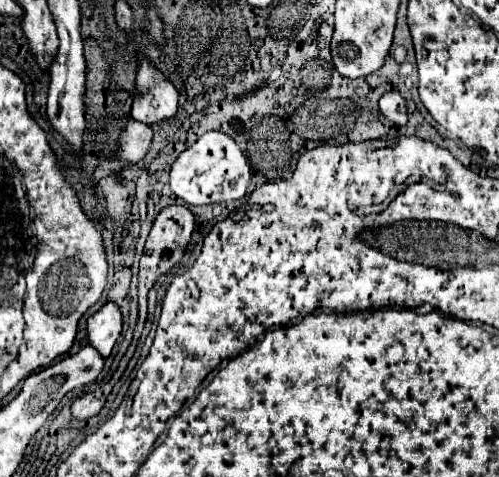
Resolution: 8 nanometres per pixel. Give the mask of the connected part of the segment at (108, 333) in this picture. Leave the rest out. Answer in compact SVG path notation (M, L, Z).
M106 302L98 312L88 318L88 340L104 358L110 356L122 330L122 312L116 302Z

